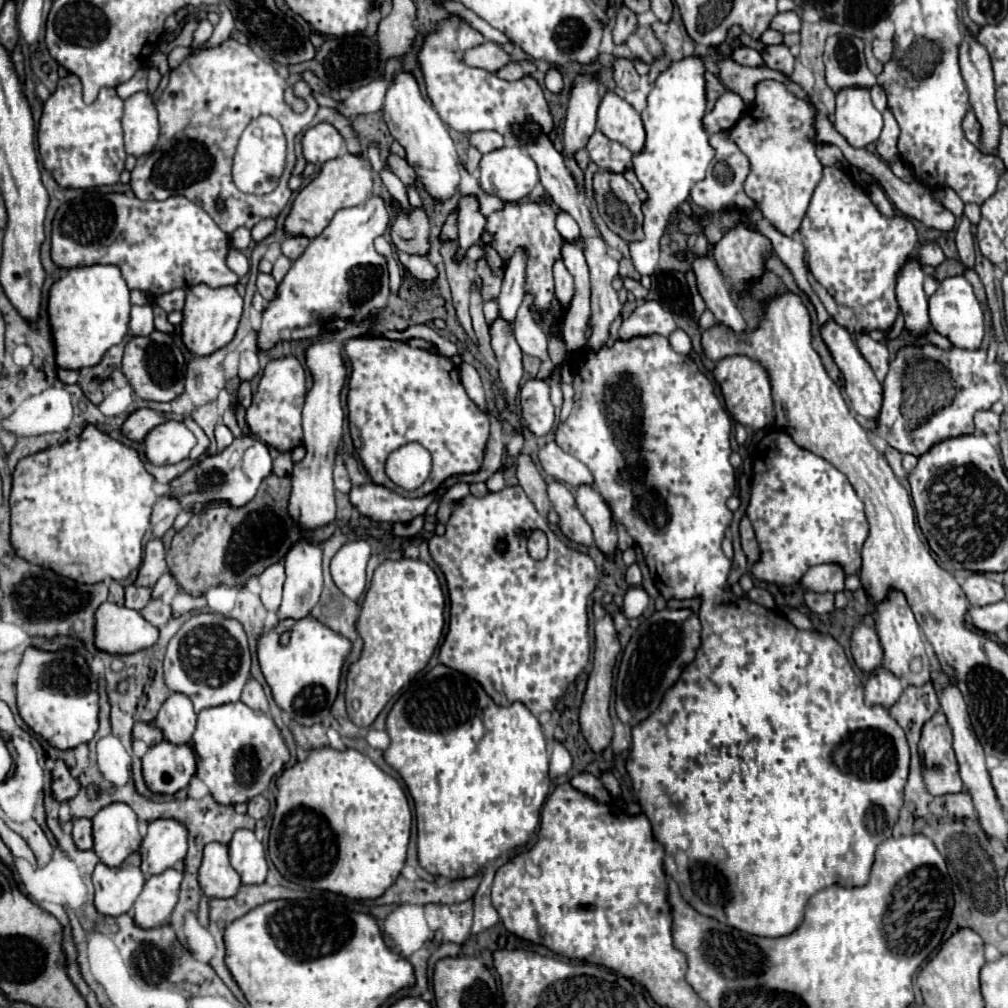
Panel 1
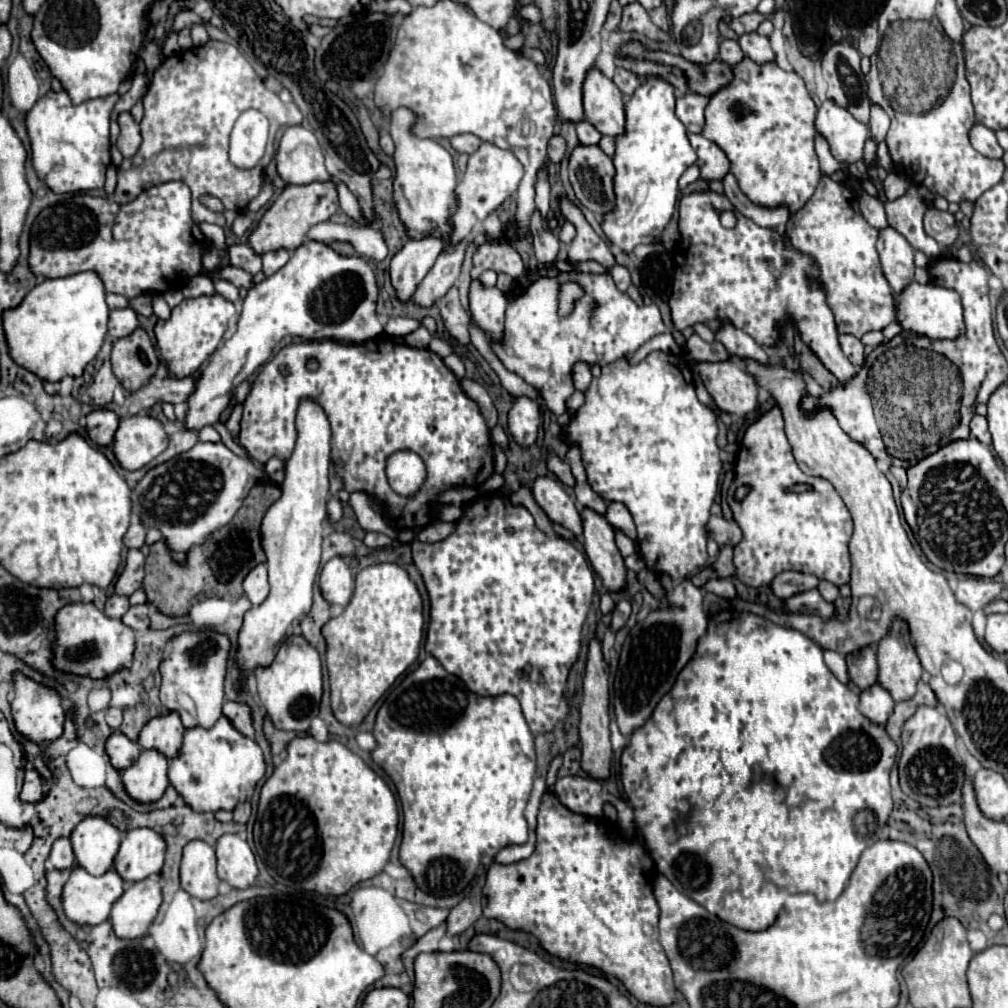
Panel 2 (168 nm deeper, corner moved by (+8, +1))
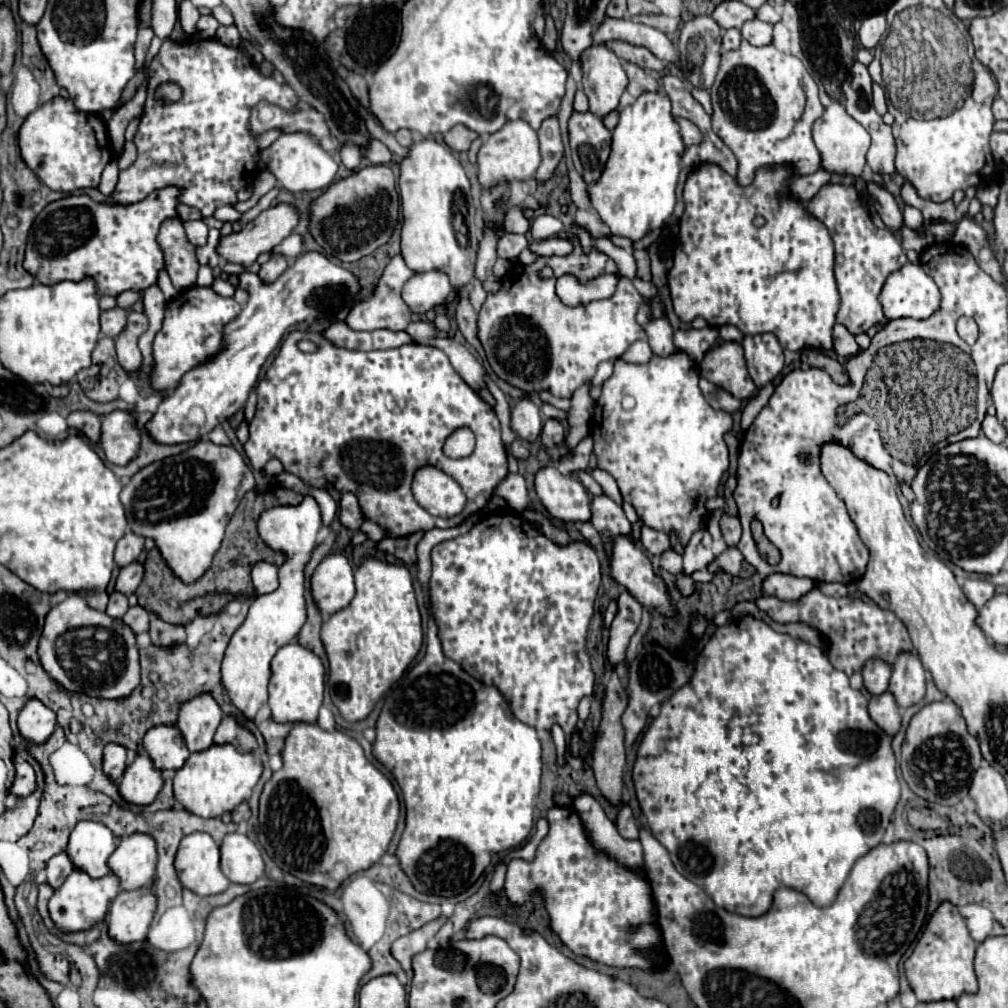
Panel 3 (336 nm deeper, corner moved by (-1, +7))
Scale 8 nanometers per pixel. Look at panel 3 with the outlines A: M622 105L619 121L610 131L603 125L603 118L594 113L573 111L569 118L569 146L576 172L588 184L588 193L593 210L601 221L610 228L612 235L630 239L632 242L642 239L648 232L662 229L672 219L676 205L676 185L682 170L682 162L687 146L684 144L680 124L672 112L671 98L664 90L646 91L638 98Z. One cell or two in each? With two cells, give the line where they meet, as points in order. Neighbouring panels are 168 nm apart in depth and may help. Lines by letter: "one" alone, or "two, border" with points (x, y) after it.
A: two, border (611, 131), (610, 154), (606, 161), (606, 167), (599, 179), (589, 186)

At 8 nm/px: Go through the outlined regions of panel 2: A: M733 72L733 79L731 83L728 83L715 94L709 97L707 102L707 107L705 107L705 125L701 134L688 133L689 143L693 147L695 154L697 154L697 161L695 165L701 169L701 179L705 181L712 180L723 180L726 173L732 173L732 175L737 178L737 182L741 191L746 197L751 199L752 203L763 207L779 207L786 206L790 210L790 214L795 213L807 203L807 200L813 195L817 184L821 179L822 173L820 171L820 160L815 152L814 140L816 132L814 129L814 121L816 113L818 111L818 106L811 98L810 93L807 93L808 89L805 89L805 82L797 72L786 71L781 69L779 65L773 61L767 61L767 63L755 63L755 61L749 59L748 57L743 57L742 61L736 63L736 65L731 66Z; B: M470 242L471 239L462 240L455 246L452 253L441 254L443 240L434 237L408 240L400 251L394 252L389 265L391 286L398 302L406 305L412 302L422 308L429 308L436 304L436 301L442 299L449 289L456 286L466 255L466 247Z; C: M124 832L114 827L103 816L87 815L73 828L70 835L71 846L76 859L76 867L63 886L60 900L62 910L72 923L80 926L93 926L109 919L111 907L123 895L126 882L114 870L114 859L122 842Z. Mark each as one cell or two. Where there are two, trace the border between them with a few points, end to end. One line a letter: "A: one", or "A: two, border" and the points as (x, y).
A: two, border (699, 134), (711, 140), (724, 154), (728, 160), (730, 171)
B: two, border (440, 253), (414, 289), (410, 296), (412, 301)
C: two, border (76, 866), (80, 866), (94, 875), (102, 874), (113, 868)

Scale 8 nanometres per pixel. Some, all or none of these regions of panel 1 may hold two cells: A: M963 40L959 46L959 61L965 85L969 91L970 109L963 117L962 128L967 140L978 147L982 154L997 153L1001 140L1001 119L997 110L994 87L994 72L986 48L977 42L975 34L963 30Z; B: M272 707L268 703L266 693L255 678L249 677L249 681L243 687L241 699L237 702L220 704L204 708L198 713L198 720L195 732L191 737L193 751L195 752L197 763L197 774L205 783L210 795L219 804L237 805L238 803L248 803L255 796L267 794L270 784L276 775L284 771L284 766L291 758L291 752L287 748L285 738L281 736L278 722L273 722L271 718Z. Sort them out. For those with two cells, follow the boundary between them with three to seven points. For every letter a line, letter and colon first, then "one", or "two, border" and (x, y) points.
A: two, border (971, 108), (980, 125), (978, 146)
B: two, border (240, 701), (255, 709), (270, 712)

